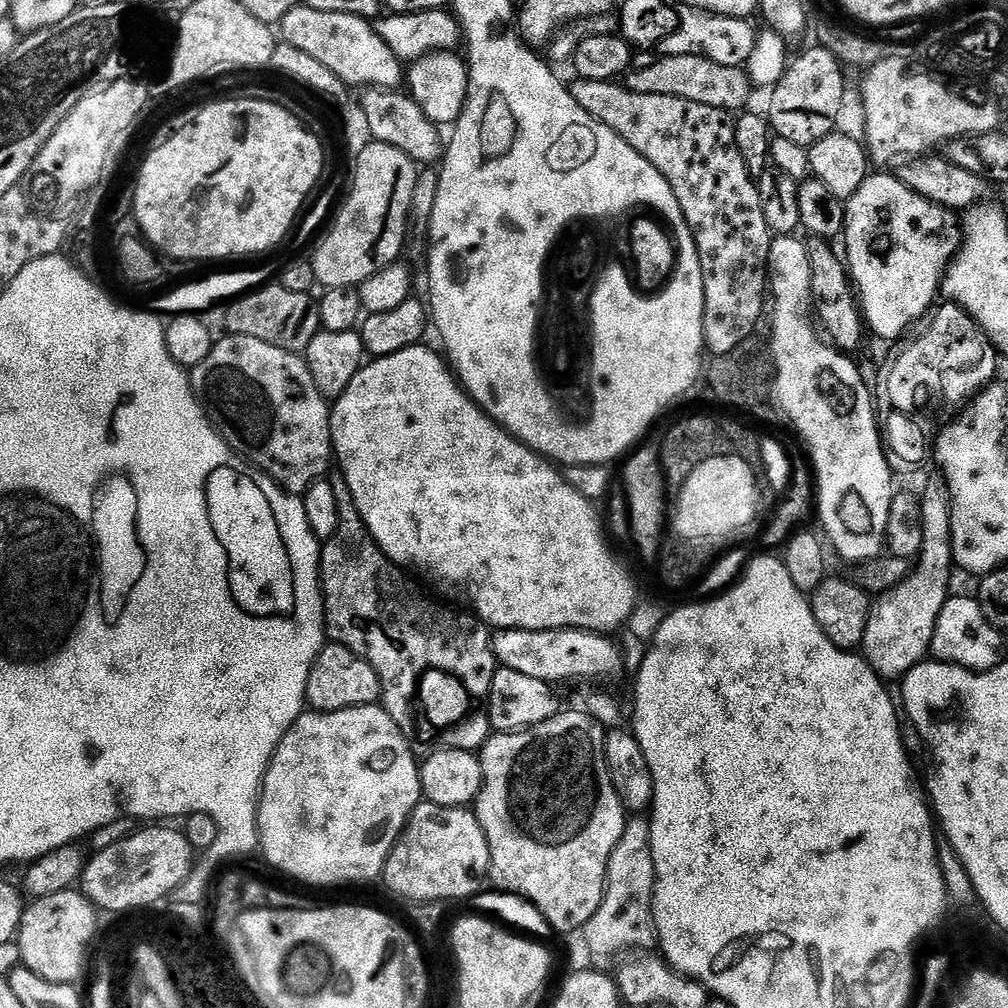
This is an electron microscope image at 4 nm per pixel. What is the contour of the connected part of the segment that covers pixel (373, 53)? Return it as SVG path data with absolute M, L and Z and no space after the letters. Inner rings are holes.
M298 7L286 14L282 25L283 43L298 46L305 54L318 58L322 66L334 70L346 86L364 84L374 88L395 89L402 80L402 61L386 46L369 21L354 14L330 14L313 8Z

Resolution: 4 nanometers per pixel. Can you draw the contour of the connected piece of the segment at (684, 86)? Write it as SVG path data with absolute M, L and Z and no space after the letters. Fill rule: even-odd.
M661 56L654 59L649 68L633 67L626 76L626 86L638 94L666 94L686 98L690 102L702 102L706 106L733 110L743 109L748 95L754 92L754 85L747 71L741 68L727 68L716 65L714 61L703 56L670 57Z

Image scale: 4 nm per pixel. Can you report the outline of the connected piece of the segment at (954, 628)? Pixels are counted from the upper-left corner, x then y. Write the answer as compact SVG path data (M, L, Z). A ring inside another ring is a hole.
M949 595L938 614L938 622L932 635L931 655L943 664L957 664L972 672L988 672L1001 663L1005 637L986 618L984 605L975 595Z

